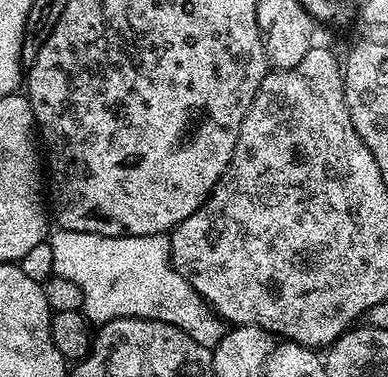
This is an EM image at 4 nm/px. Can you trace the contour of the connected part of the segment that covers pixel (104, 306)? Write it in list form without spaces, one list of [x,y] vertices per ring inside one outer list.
[[[59,229],[54,233],[49,239],[53,247],[53,275],[72,280],[81,289],[81,311],[92,325],[98,327],[119,317],[151,318],[184,330],[195,343],[210,350],[214,350],[226,333],[223,319],[212,312],[210,305],[201,299],[188,280],[176,271],[172,263],[171,238],[168,234],[101,236],[96,233],[73,232],[67,229]]]

